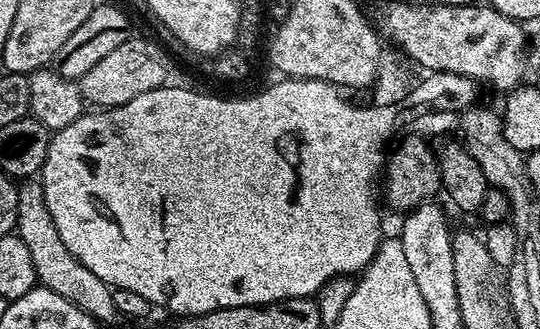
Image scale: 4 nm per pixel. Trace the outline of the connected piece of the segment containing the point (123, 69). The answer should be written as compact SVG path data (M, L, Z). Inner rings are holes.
M129 36L122 47L114 47L110 55L105 55L103 59L98 59L86 75L78 78L80 93L89 101L92 107L111 107L130 103L134 95L142 95L146 91L163 89L169 82L176 83L180 73L176 70L174 62L168 58L168 53L156 41L147 41L144 37Z

